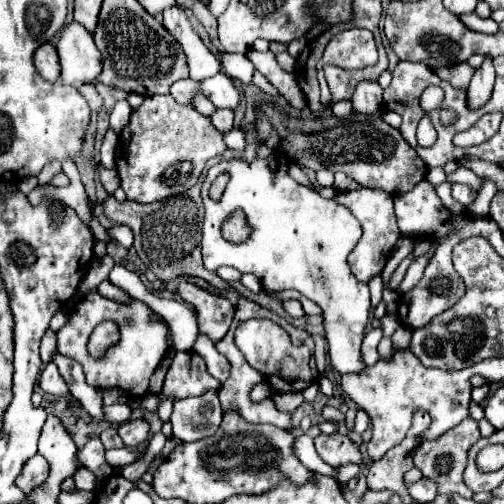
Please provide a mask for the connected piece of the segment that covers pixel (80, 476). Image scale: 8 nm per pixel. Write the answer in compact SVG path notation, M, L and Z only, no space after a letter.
M81 466L73 476L77 490L92 492L95 489L97 478L93 476L93 472L85 466Z

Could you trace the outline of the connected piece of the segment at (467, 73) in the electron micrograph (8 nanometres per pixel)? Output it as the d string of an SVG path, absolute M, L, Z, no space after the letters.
M463 62L463 64L451 66L451 68L439 68L439 70L435 70L435 72L437 72L443 80L447 80L451 86L467 90L467 86L469 86L469 82L471 82L471 78L473 78L475 68L469 66L467 62Z

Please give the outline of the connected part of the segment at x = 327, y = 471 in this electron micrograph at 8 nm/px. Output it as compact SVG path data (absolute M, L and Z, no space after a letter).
M301 434L297 440L295 440L295 454L297 458L311 470L319 472L319 474L325 474L325 476L334 477L336 469L325 464L317 452L315 452L315 446L313 446L313 440L307 436L307 434Z

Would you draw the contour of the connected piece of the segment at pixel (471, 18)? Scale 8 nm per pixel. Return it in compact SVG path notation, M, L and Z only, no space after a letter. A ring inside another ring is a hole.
M465 14L461 20L463 20L471 30L477 30L477 32L493 34L493 32L499 30L499 28L497 28L497 22L493 22L491 18L479 18L477 14Z

